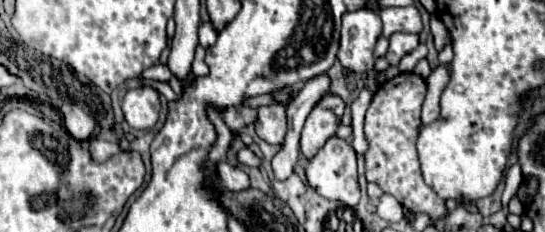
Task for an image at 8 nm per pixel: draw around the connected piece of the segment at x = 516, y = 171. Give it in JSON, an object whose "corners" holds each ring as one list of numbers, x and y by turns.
{"corners":[[518,164,511,166,505,171,505,187,502,193,501,202,507,206,510,199,517,194,520,184,523,181,521,167]]}

